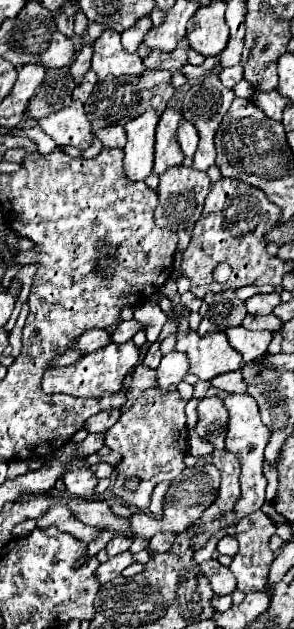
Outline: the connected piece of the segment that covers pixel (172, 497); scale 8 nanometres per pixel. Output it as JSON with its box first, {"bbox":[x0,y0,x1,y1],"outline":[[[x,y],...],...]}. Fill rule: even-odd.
{"bbox":[129,465,221,539],"outline":[[[195,465],[191,469],[183,469],[173,481],[165,497],[165,513],[161,519],[151,518],[146,514],[138,513],[129,517],[134,538],[151,539],[159,531],[183,531],[201,519],[203,511],[213,505],[219,495],[221,475],[215,465]]]}

